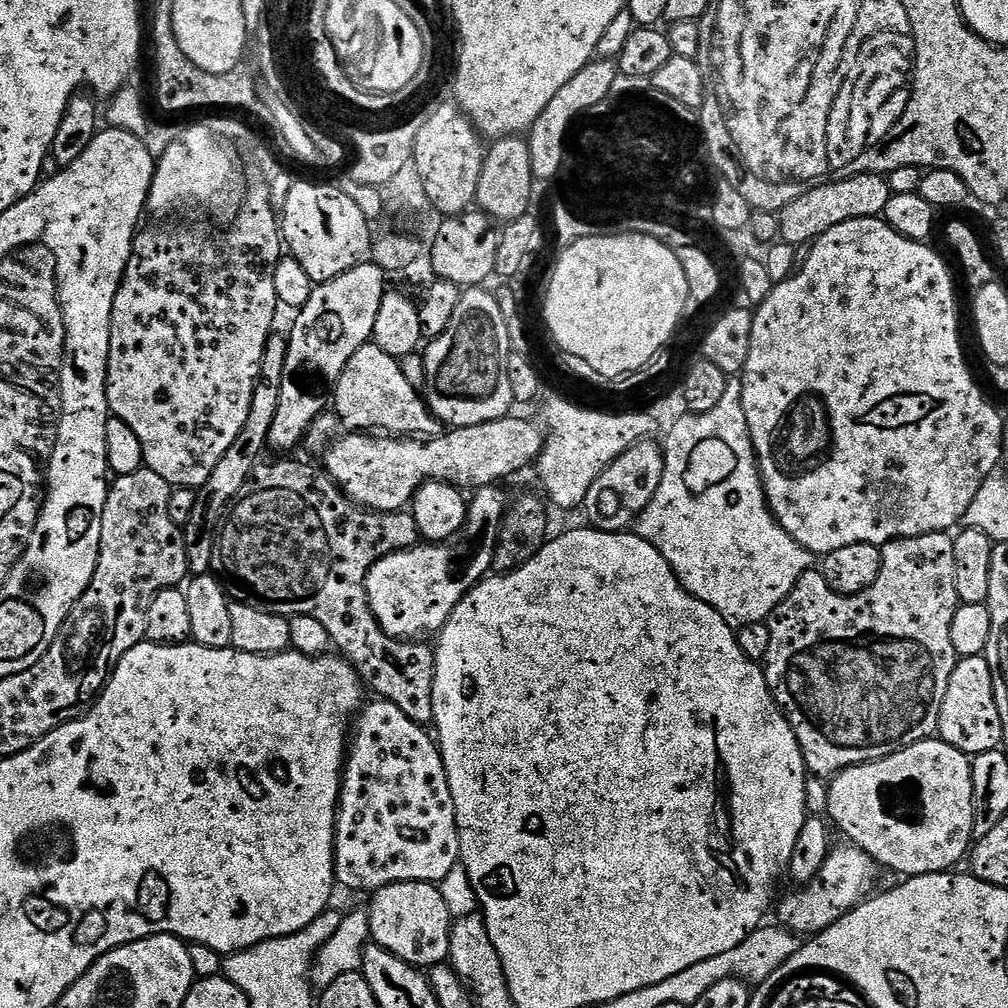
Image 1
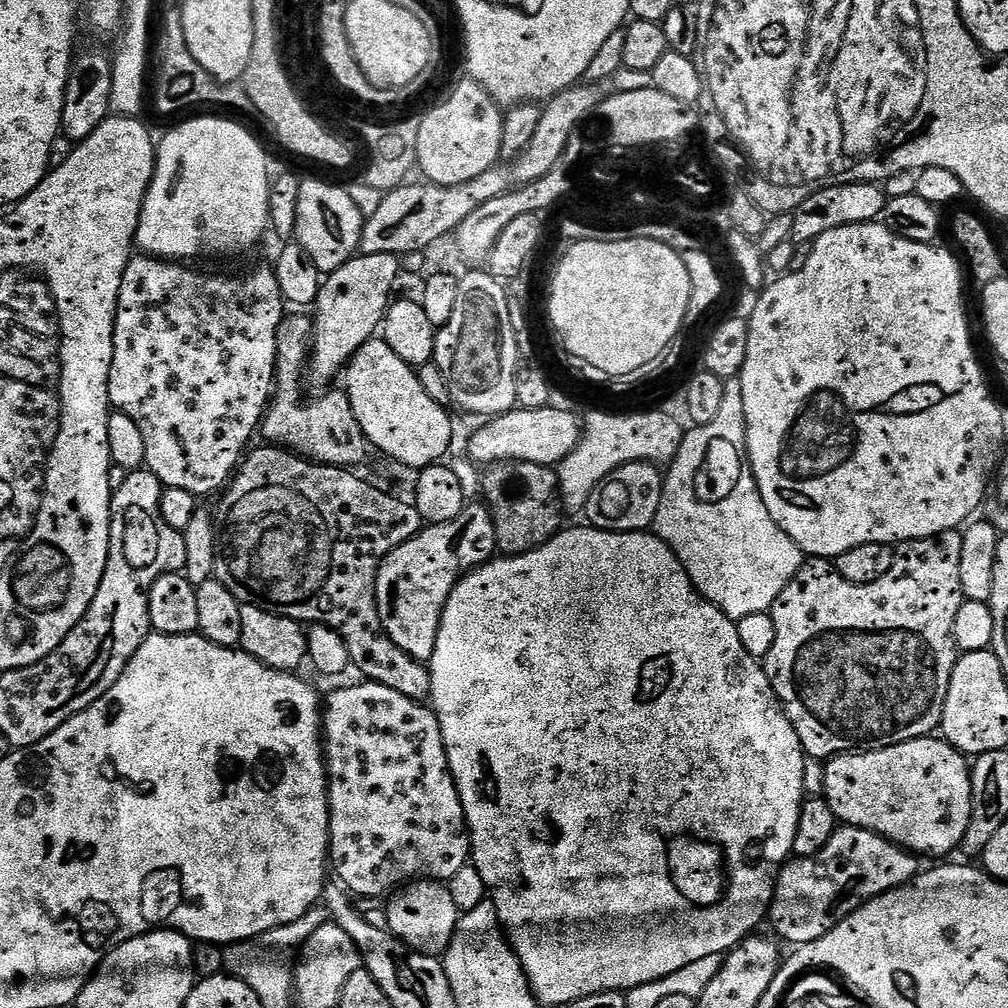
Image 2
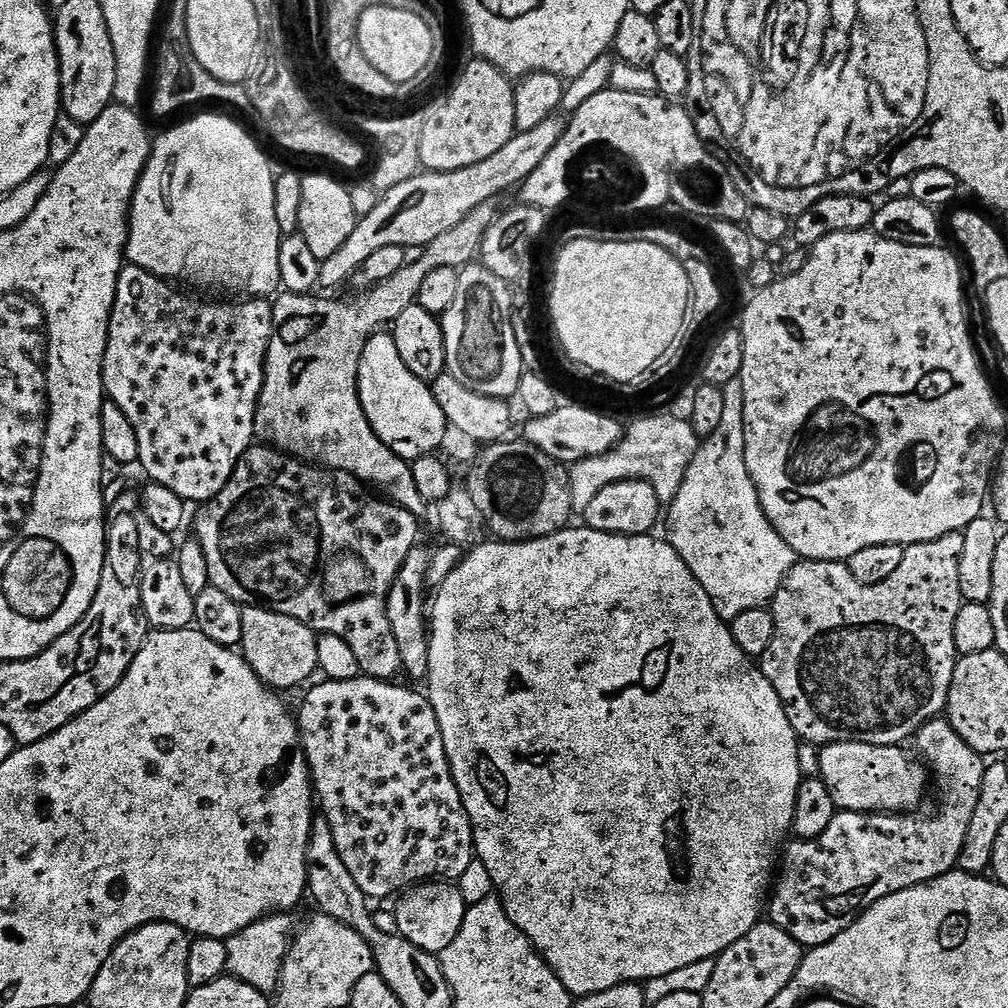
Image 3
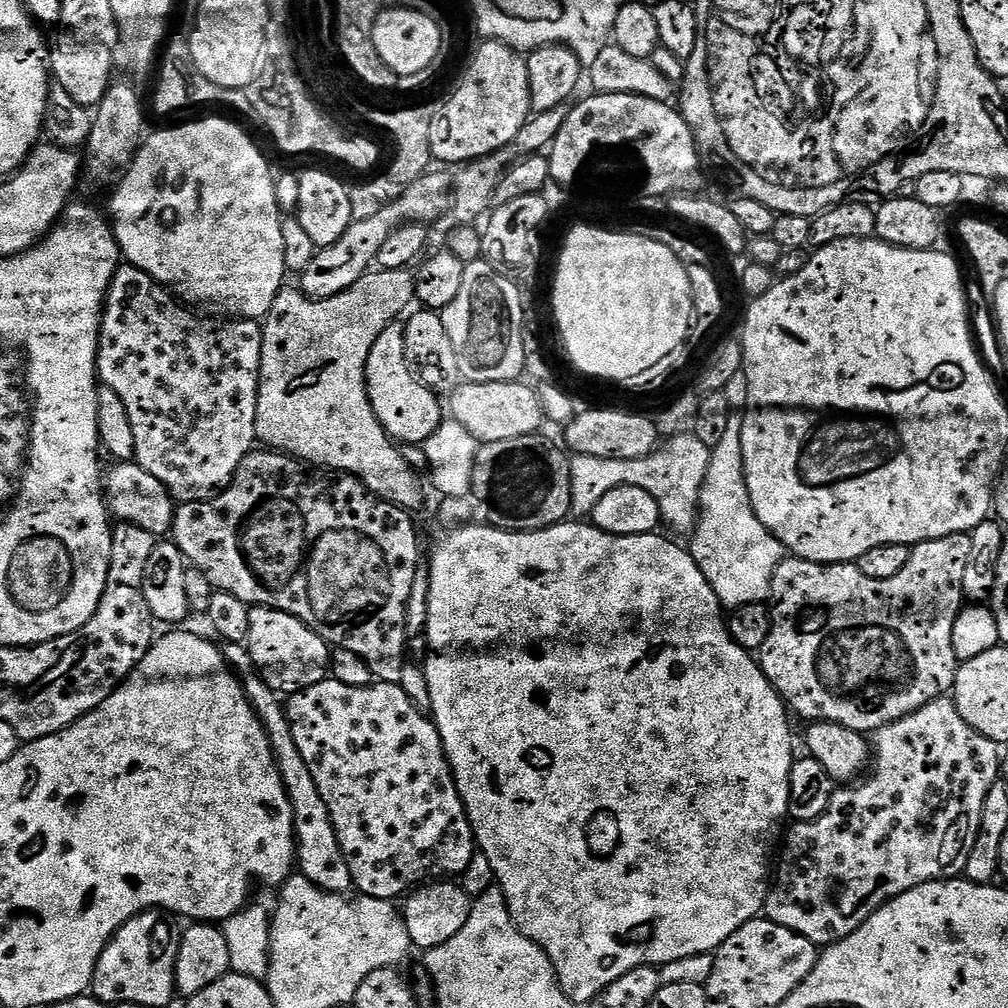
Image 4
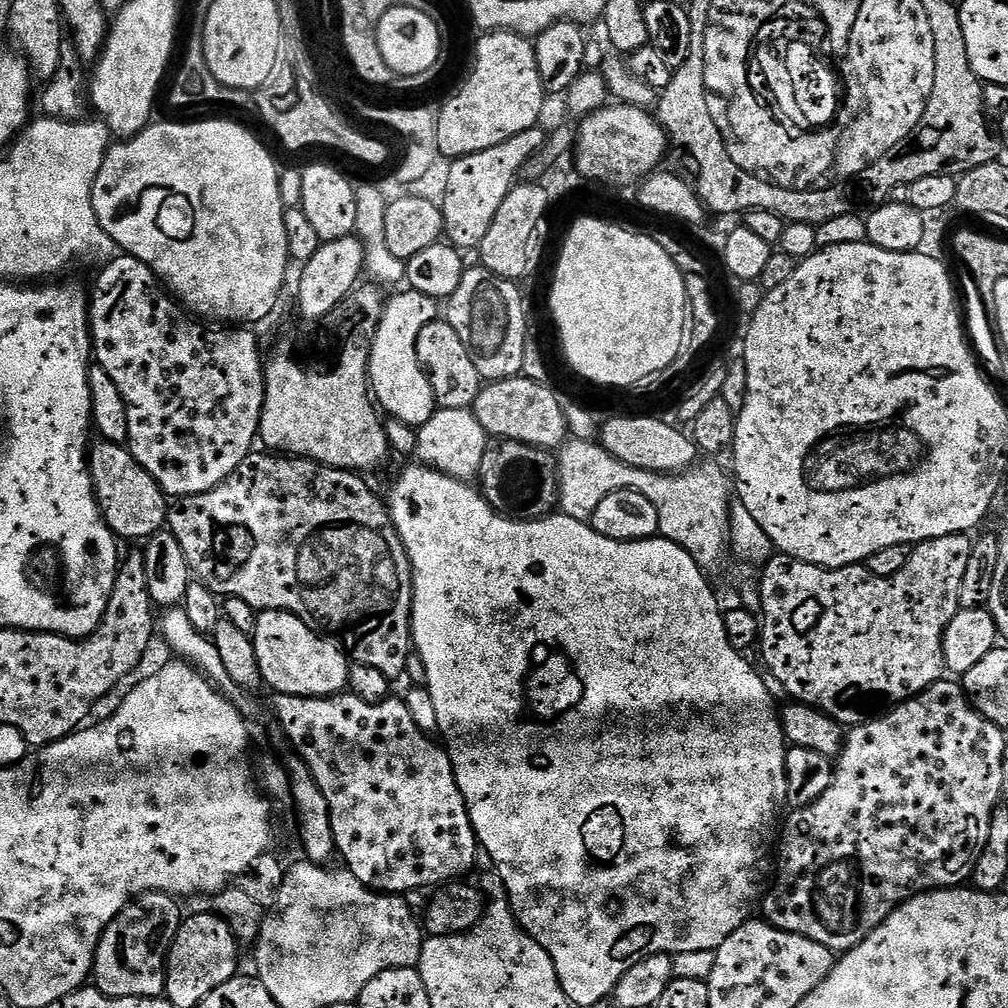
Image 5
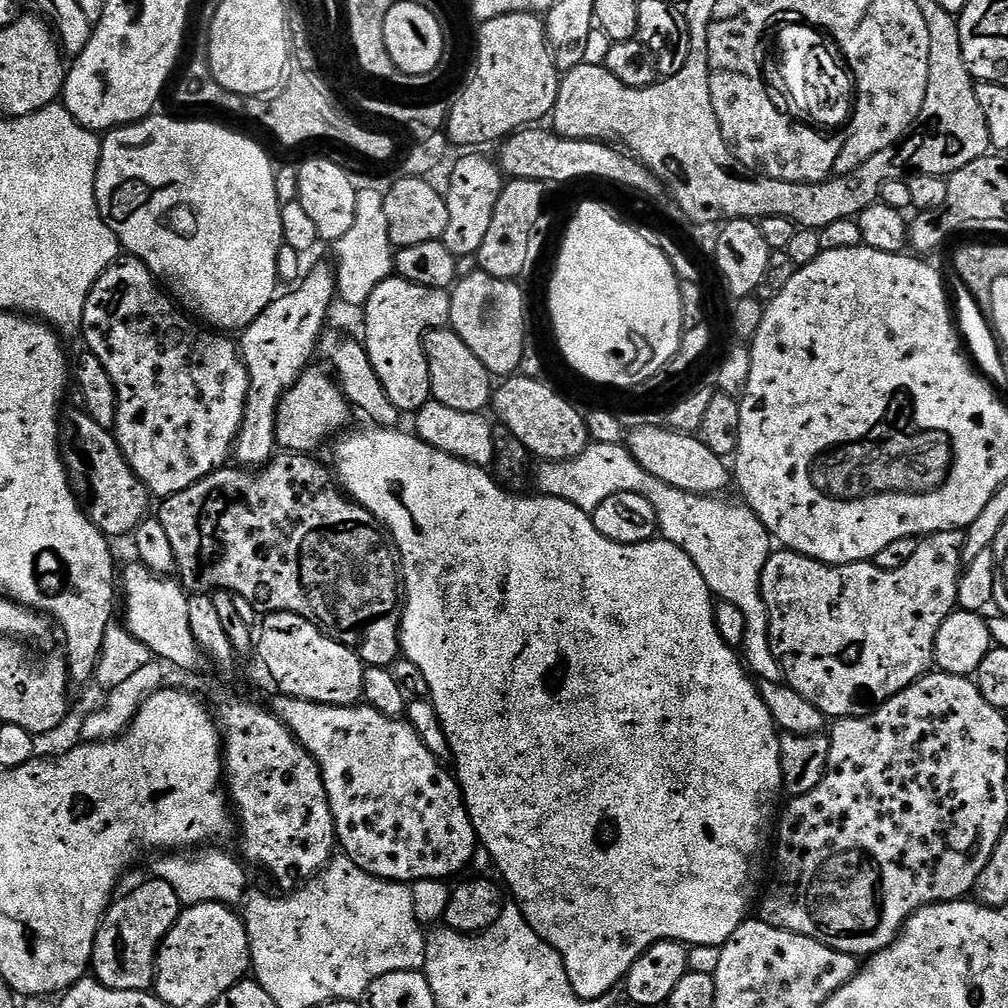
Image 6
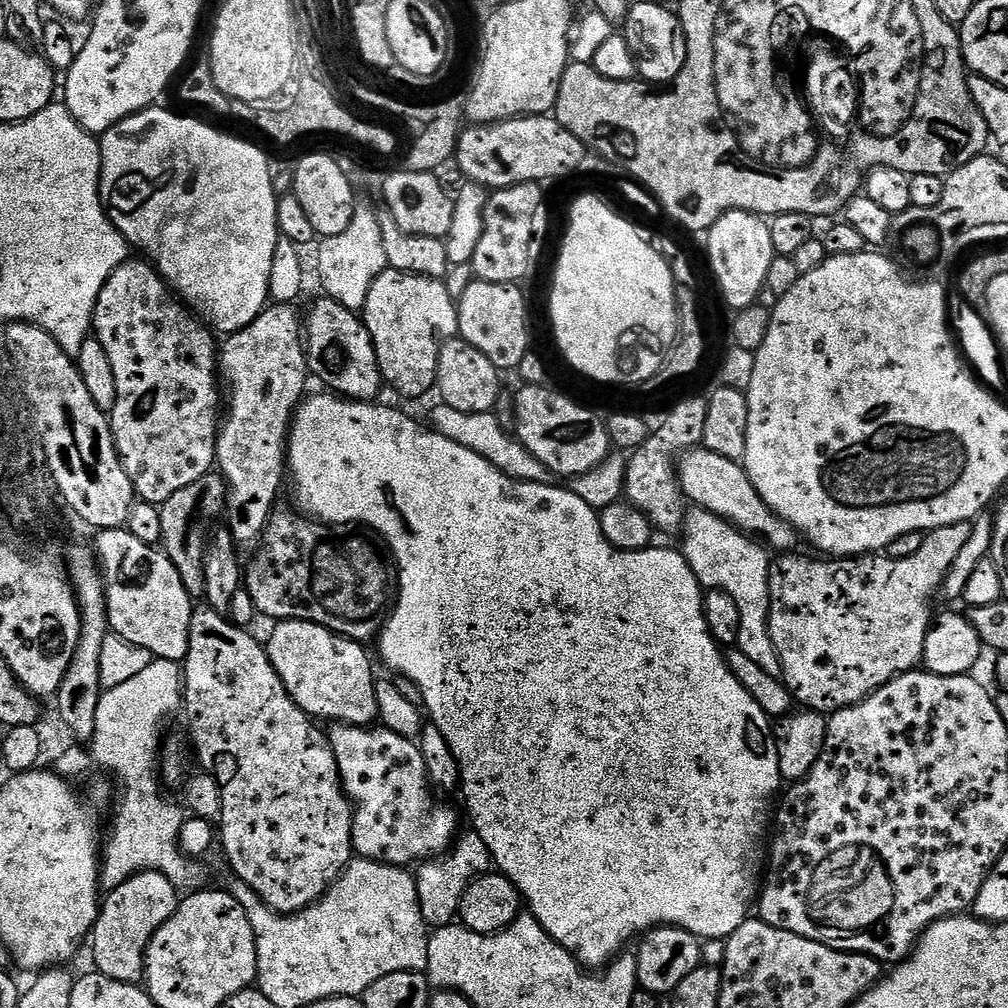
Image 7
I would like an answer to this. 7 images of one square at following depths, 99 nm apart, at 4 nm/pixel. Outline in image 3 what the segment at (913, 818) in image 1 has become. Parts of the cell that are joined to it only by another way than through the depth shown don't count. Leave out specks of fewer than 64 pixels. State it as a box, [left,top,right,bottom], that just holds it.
[819,742,930,814]

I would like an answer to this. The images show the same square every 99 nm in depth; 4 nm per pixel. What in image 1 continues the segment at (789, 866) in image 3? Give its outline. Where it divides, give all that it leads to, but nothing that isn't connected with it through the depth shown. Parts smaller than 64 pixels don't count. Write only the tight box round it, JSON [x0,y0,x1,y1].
[779,842,876,934]

